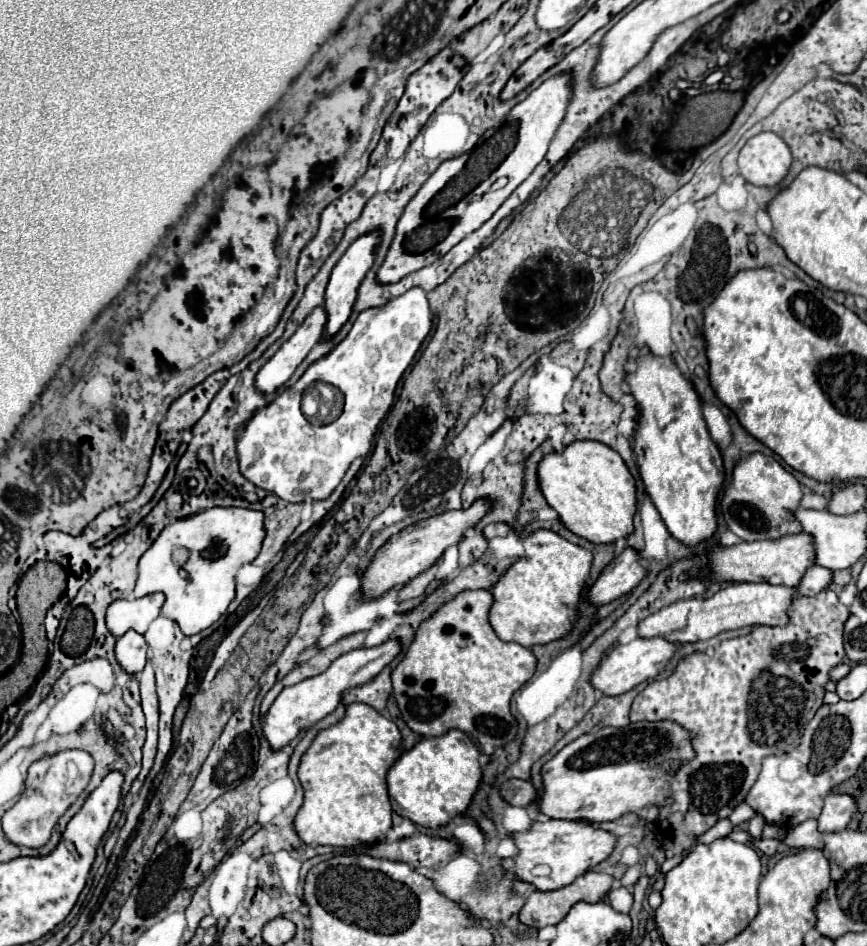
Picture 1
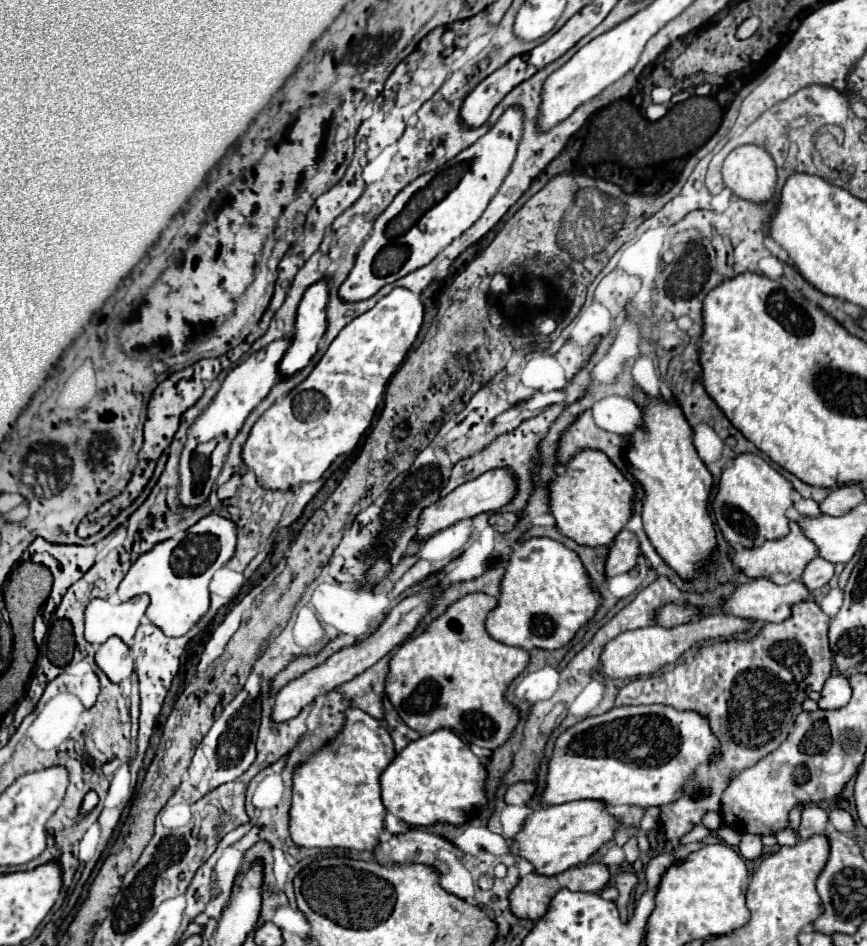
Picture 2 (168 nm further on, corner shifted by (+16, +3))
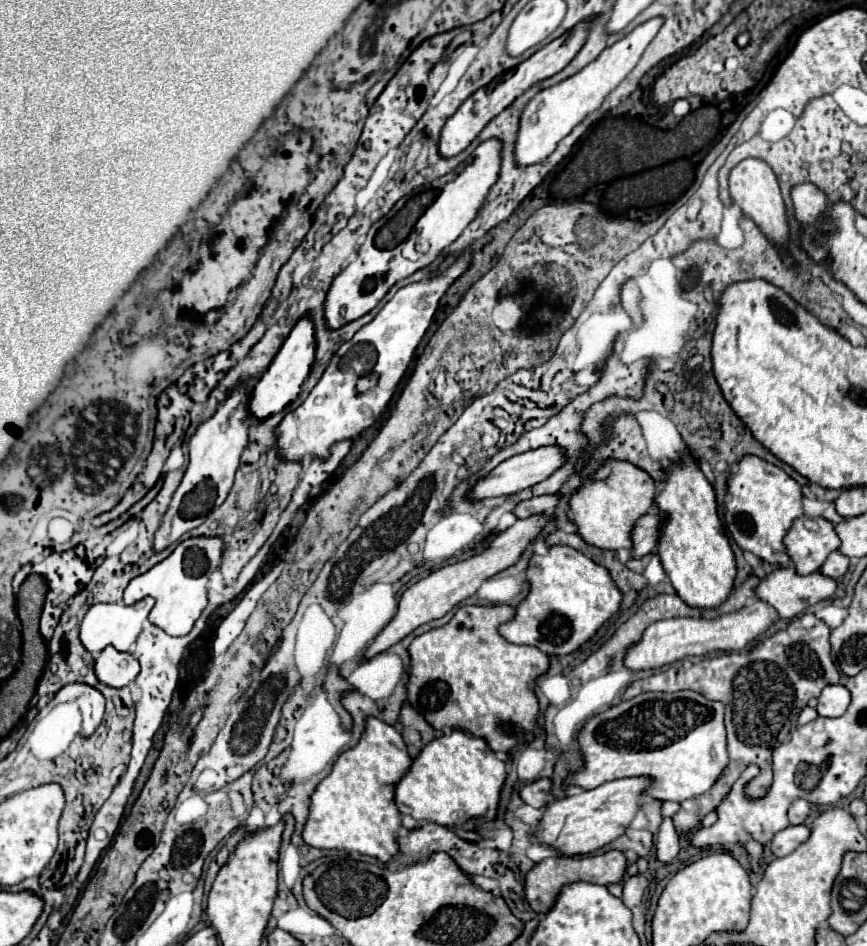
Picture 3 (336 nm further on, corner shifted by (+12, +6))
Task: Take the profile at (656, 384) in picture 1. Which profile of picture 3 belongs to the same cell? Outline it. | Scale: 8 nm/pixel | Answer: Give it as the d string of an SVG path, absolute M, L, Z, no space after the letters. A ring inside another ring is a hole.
M692 457L670 465L668 479L656 497L656 505L660 513L668 513L656 553L672 581L672 587L676 589L676 595L688 607L714 609L722 605L728 599L736 579L734 553L716 511L714 489Z

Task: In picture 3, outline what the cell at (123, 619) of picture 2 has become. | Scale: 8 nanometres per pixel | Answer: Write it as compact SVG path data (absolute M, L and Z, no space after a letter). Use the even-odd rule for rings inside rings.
M144 597L142 601L134 603L134 605L124 605L124 603L100 603L100 605L92 605L92 609L88 609L82 625L80 625L80 641L86 647L86 651L100 653L104 647L112 645L118 651L128 651L130 645L136 641L136 637L142 631L142 623L146 621L150 609L154 607L154 599L152 597Z

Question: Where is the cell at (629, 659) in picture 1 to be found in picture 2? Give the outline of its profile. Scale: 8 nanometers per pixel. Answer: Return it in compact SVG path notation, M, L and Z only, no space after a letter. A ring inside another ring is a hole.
M712 614L706 616L704 620L698 620L696 624L682 624L680 628L662 628L658 624L638 628L638 630L628 630L610 640L602 654L600 654L600 670L608 678L636 678L636 676L648 676L656 670L660 670L664 664L674 662L678 656L682 656L692 644L698 640L708 640L708 638L720 638L720 636L734 636L742 630L750 628L750 620L740 620L736 616L720 616Z

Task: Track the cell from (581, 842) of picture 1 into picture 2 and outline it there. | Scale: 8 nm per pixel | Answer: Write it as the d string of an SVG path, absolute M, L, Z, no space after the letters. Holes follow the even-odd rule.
M576 800L572 804L558 804L532 812L514 840L518 842L520 858L528 860L536 874L556 876L586 862L602 844L612 840L616 826L616 818L610 816L606 806L598 800Z

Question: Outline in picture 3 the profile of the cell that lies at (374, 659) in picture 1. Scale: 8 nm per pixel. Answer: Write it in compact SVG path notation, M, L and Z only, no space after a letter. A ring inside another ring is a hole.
M540 513L540 515L532 515L528 519L518 519L510 529L506 529L504 533L500 533L492 545L480 553L480 555L474 555L466 561L458 561L454 565L446 565L434 573L430 573L428 577L424 577L422 581L414 583L412 587L408 587L402 597L400 597L400 603L398 603L398 613L396 617L378 633L378 637L374 639L374 643L368 647L366 651L366 659L372 659L374 655L390 649L394 643L398 643L400 639L404 639L406 635L410 635L416 627L424 625L424 623L430 623L434 619L440 619L442 615L446 615L454 605L458 605L460 601L464 601L466 597L474 595L478 591L478 587L482 585L482 581L494 577L496 573L512 567L514 563L518 563L520 555L524 553L524 549L536 539L536 535L544 529L544 525L548 521L552 521L554 515L550 513Z

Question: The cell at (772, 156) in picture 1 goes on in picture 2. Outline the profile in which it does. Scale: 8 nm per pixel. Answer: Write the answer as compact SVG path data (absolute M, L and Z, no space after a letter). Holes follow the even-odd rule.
M756 144L734 148L722 166L724 184L740 198L766 202L776 190L776 166L768 150Z

